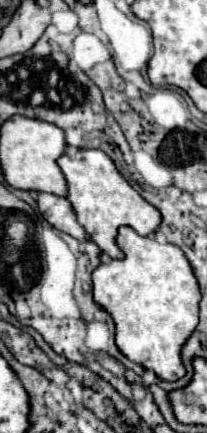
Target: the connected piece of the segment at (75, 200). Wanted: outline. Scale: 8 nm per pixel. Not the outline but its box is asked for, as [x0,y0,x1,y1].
[58,146,160,259]

